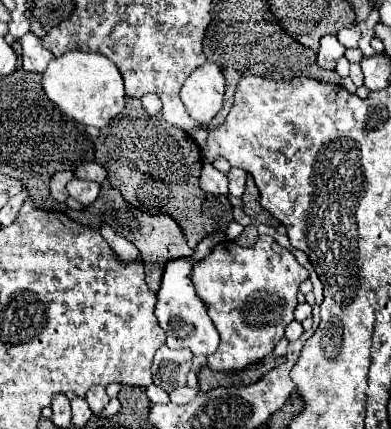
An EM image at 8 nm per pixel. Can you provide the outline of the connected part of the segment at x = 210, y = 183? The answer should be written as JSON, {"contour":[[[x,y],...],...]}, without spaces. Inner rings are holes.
{"contour":[[[204,163],[200,173],[200,187],[204,193],[212,195],[226,195],[228,193],[228,177],[220,173],[212,163]]]}

